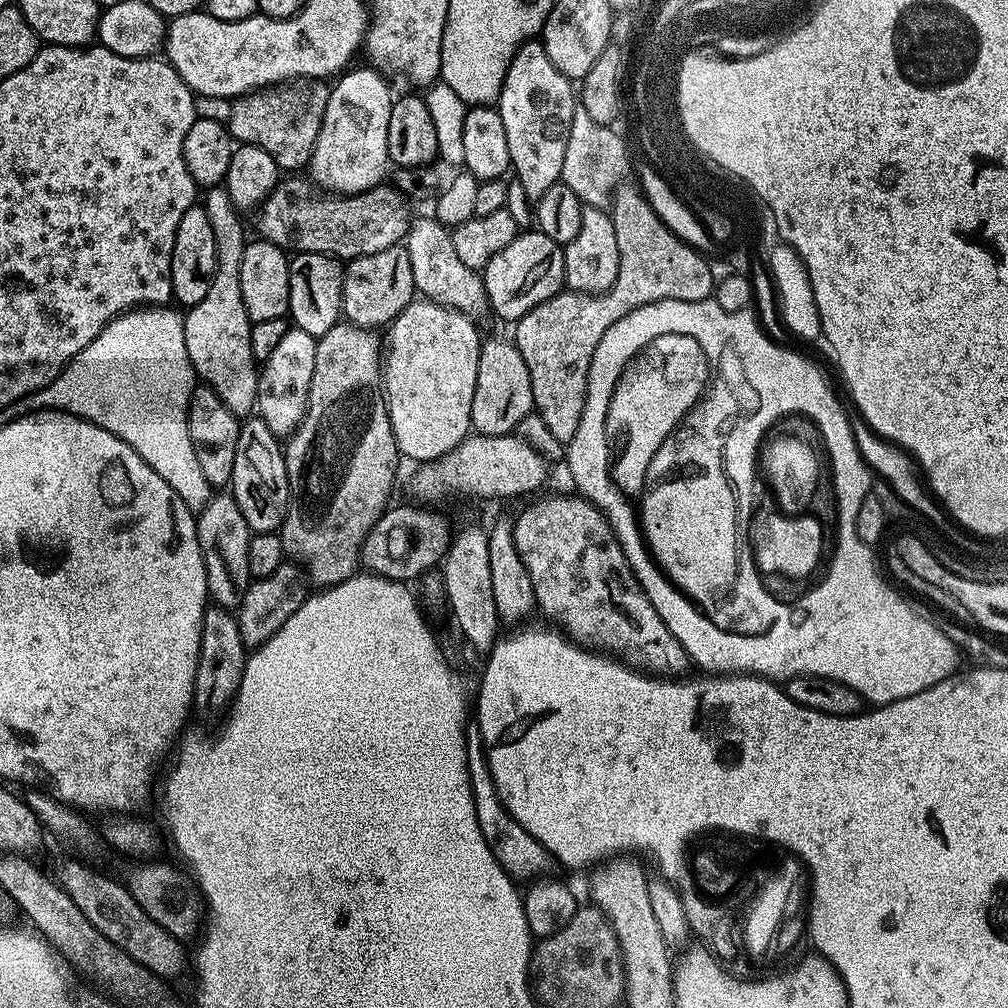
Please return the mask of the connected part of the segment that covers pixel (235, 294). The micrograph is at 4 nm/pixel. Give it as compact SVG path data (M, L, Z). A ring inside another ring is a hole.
M223 186L209 187L205 191L202 196L202 207L206 210L206 218L210 218L211 228L214 229L214 246L218 250L218 262L216 263L214 282L210 282L210 290L206 290L206 298L202 298L202 302L191 305L183 313L186 350L190 354L190 362L197 377L207 387L212 388L214 394L218 394L218 398L222 398L222 402L237 418L244 418L256 407L258 361L250 350L250 330L253 321L249 320L248 311L242 302L240 271L242 270L242 254L246 243L244 224L240 221L242 212L241 209L234 206L228 189Z

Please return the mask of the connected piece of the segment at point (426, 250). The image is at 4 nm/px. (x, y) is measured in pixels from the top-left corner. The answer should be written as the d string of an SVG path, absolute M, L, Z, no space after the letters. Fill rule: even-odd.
M431 215L413 219L408 226L406 247L410 254L410 267L414 269L414 286L425 300L433 300L443 308L472 310L485 303L484 281L475 268L466 266L454 251L452 233Z

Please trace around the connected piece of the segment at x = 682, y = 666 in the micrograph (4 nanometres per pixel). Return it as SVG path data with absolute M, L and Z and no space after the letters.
M571 494L572 496L544 496L541 495L539 498L541 500L536 500L533 502L533 504L528 504L525 506L524 509L520 512L520 517L517 515L515 517L514 523L515 523L515 542L518 546L518 552L522 554L522 560L526 562L526 570L530 570L530 582L534 582L534 594L536 595L536 602L539 608L539 611L544 611L546 615L549 616L550 619L554 620L556 623L555 625L558 625L575 643L581 645L581 646L591 646L593 649L596 650L605 650L607 653L613 654L615 657L618 657L619 659L623 660L626 664L630 665L631 667L637 669L637 670L643 670L645 673L648 674L665 674L668 676L672 676L675 674L684 674L687 672L684 672L687 670L687 668L690 668L690 661L688 659L688 655L686 654L686 650L682 650L682 646L678 642L678 638L674 638L674 634L670 634L670 630L666 626L666 622L662 622L662 618L658 614L658 610L654 610L654 606L650 602L650 598L646 598L646 594L642 590L642 586L637 582L636 575L632 572L632 567L630 566L630 562L626 558L626 554L622 550L622 546L618 542L618 538L614 534L614 530L610 526L610 522L606 517L604 517L604 513L600 511L599 508L595 508L592 503L590 503L588 500L585 500L583 496L579 494Z

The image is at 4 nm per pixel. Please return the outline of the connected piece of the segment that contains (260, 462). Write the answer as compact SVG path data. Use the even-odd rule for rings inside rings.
M259 416L245 419L240 425L238 454L234 458L234 474L230 495L242 510L242 518L253 533L276 532L288 513L288 475L281 441Z

